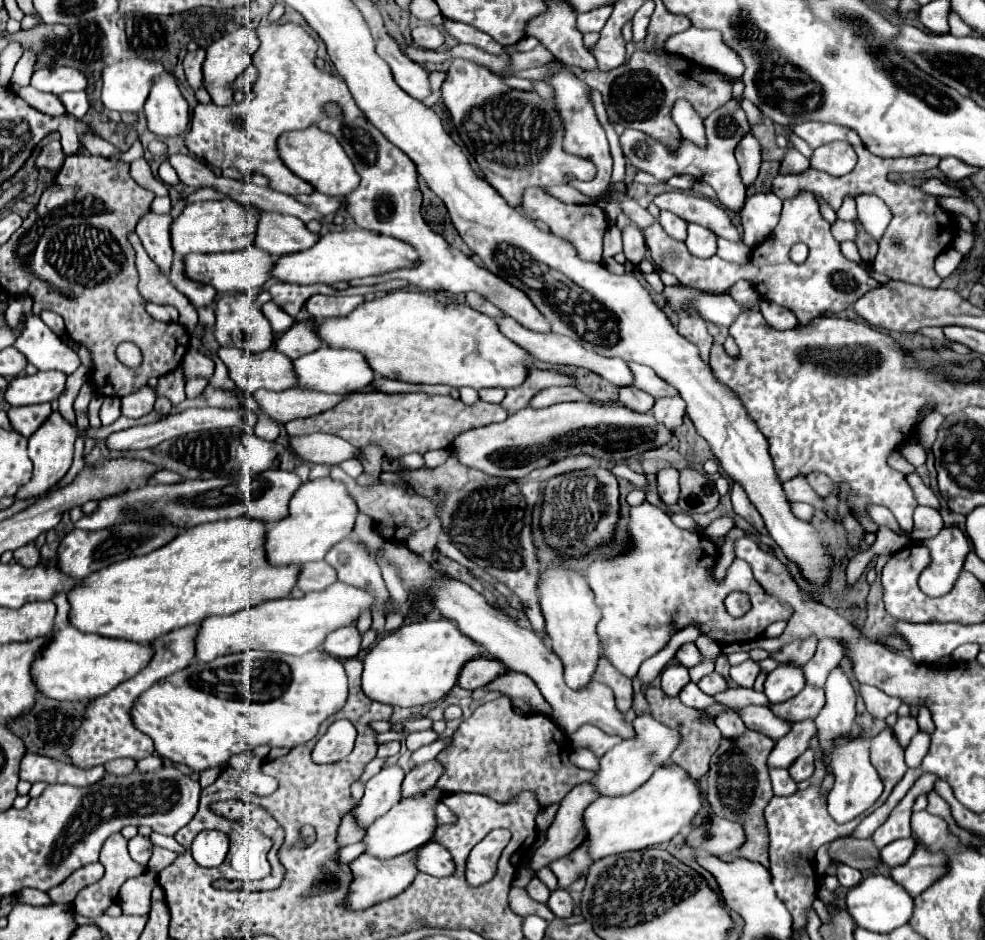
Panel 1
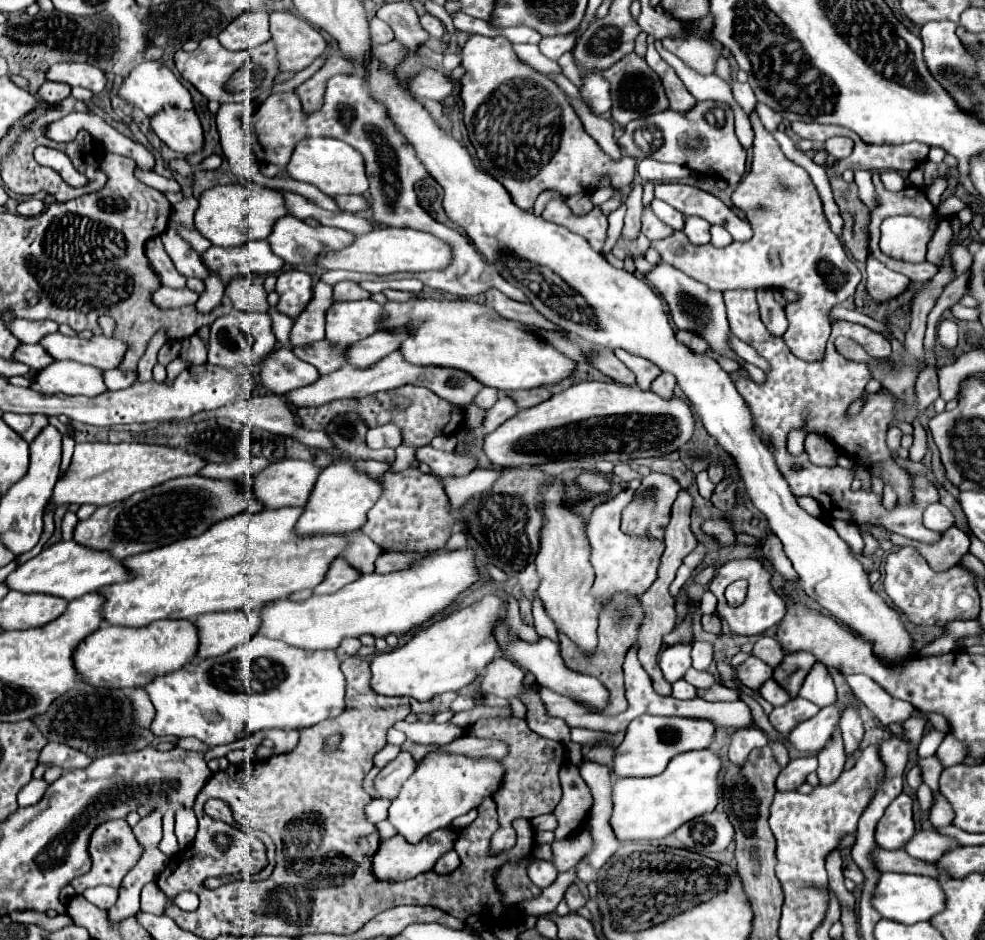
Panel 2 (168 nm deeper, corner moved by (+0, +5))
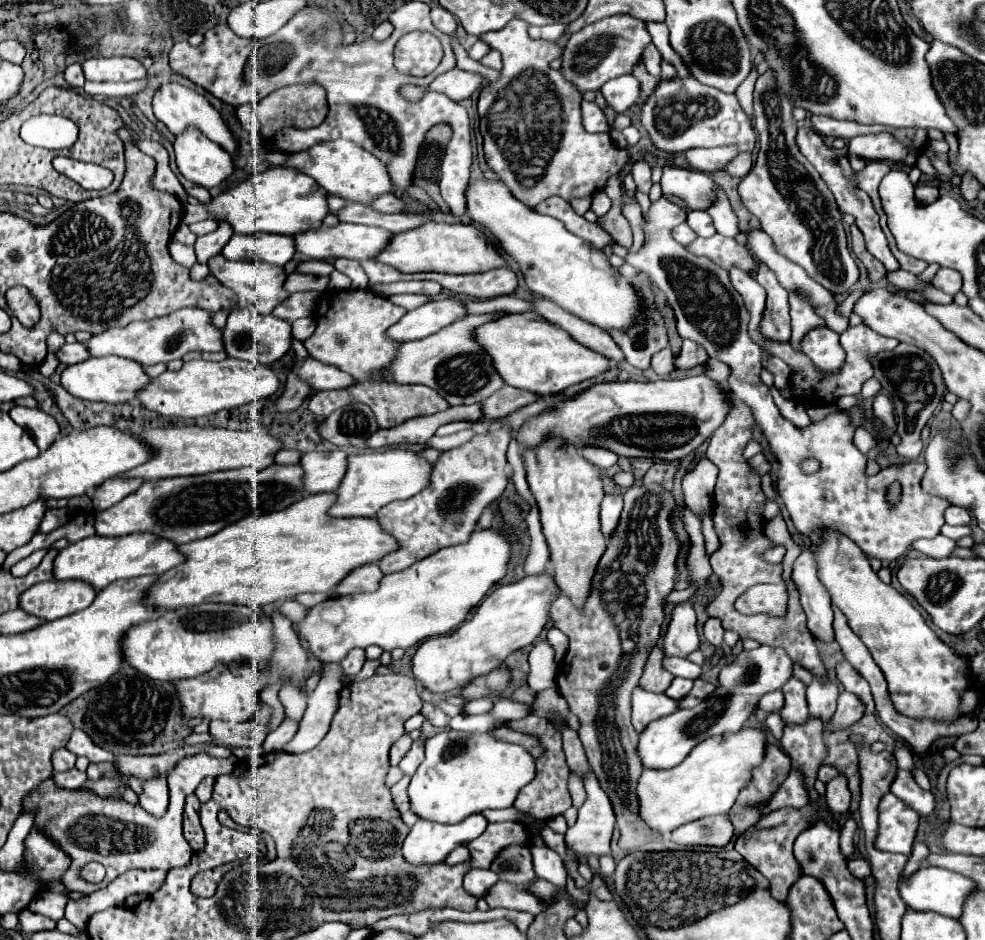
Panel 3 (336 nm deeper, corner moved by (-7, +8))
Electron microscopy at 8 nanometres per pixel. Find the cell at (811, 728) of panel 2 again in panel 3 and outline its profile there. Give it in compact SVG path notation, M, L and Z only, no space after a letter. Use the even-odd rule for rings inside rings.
M840 692L838 696L838 710L832 716L832 720L826 724L826 730L838 730L838 728L850 728L854 722L858 722L866 714L866 704L852 692Z

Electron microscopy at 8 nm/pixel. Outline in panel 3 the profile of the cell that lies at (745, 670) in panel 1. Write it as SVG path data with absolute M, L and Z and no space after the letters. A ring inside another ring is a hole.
M758 646L756 650L740 652L730 664L720 670L718 686L706 700L702 700L692 710L678 710L672 716L664 716L660 720L654 720L654 724L648 724L638 742L642 764L646 768L674 768L702 740L716 734L740 730L758 706L758 700L766 692L782 688L792 678L792 666L794 662L782 648Z

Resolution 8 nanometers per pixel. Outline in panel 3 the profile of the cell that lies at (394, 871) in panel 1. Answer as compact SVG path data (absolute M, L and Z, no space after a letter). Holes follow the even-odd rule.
M472 814L458 824L440 824L430 820L418 820L404 840L402 852L408 862L436 864L462 844L478 838L488 826L488 820L480 814Z

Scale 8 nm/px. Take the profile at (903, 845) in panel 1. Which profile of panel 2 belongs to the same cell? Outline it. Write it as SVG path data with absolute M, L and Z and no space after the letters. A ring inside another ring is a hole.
M917 831L907 843L905 843L905 853L913 855L915 859L923 859L927 863L937 861L945 849L957 847L957 841L951 837L945 837L937 831Z

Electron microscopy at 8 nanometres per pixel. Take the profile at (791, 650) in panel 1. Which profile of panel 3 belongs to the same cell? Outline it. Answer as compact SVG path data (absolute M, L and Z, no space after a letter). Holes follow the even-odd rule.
M792 678L782 688L786 704L780 710L784 724L804 724L808 720L808 704L806 704L806 684Z

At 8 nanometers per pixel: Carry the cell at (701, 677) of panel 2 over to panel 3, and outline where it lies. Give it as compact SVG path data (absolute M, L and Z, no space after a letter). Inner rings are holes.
M664 656L664 668L674 674L674 676L680 676L680 678L690 678L690 680L696 680L700 676L700 666L686 660L686 658L674 658L674 656Z

